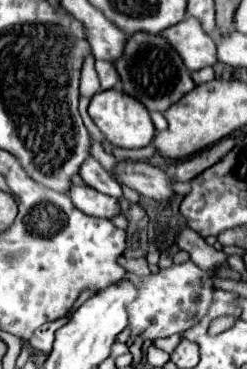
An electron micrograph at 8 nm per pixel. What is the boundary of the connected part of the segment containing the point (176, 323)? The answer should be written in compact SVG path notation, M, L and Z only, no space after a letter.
M192 261L160 269L146 277L136 277L134 285L138 289L136 299L128 305L128 329L132 339L154 341L158 337L170 337L174 333L184 333L194 327L210 307L210 297L214 291L208 271L200 269Z

